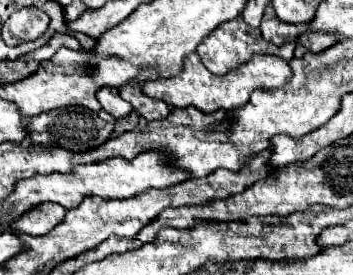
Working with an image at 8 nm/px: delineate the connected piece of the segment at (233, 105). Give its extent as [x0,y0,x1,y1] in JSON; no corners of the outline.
[142,54,292,113]

